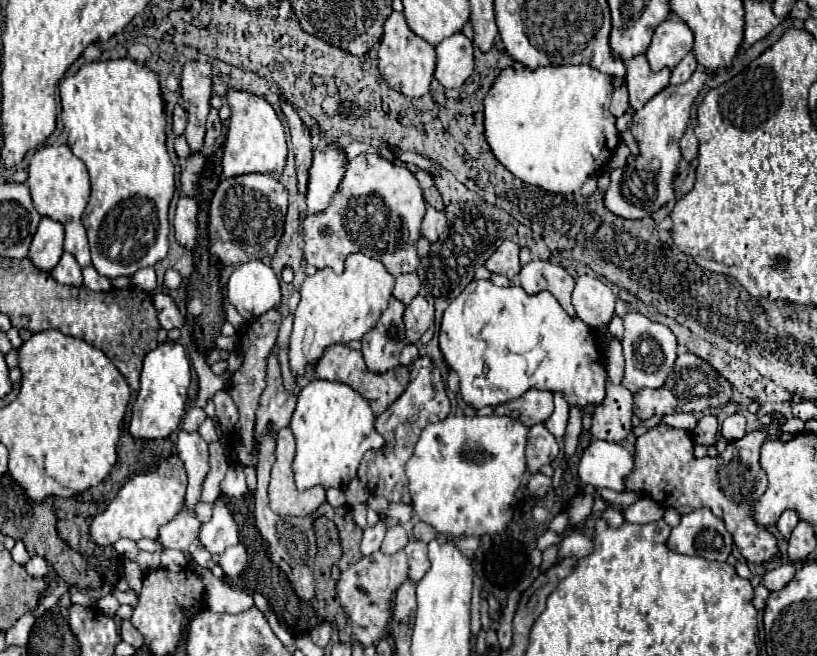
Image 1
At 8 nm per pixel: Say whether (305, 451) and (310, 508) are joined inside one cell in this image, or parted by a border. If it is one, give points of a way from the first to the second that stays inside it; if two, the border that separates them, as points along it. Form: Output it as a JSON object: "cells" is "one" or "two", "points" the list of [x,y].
{"cells":"two","points":[[289,427],[296,441],[296,453],[292,462],[296,488],[299,491],[304,491],[320,485],[326,489]]}

